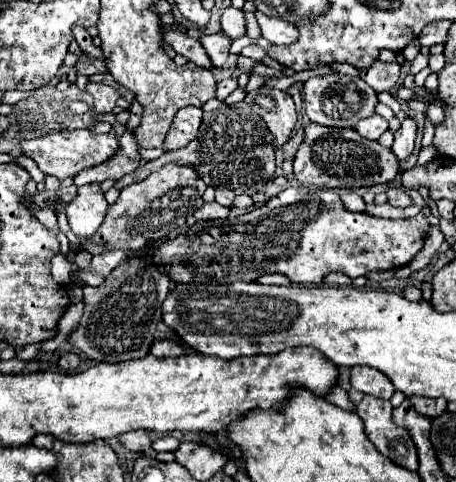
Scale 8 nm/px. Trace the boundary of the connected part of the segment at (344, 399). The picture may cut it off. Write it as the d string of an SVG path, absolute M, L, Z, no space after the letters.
M339 385L333 387L333 391L327 395L327 401L341 407L341 409L347 409L347 411L355 411L355 405L349 401L349 395L345 389L341 389Z

